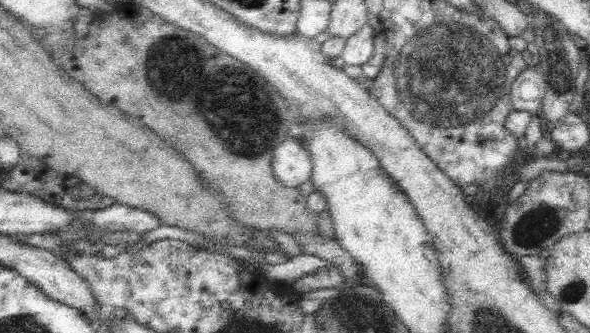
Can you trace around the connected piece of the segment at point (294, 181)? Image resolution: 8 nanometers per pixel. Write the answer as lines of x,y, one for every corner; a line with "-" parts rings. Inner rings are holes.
291,136
275,146
271,166
276,180
289,188
309,181
312,173
308,152
298,138

